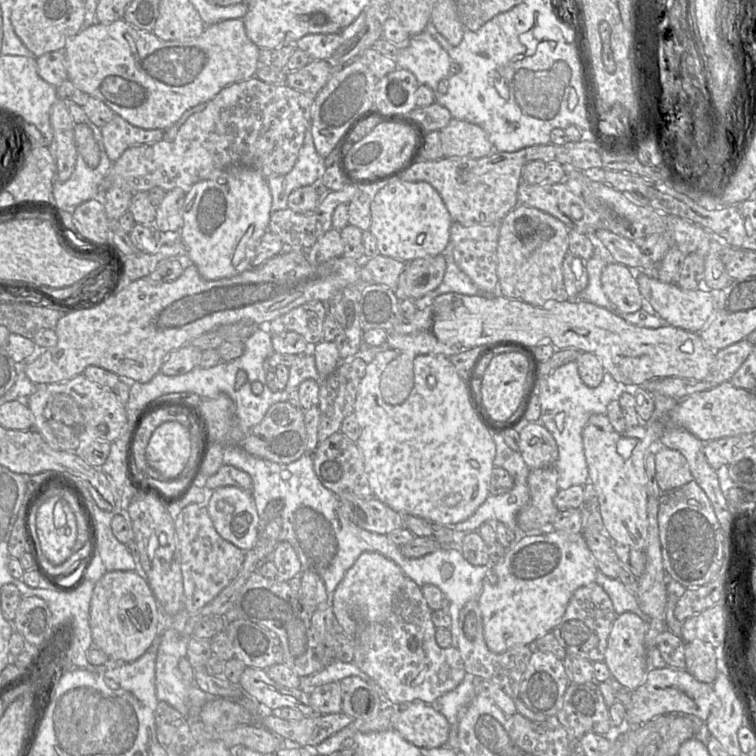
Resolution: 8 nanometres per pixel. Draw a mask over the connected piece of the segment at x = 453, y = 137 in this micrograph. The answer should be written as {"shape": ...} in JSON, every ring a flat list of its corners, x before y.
{"shape":[[452,118,439,132,445,157,483,158,494,152,487,133,470,122]]}

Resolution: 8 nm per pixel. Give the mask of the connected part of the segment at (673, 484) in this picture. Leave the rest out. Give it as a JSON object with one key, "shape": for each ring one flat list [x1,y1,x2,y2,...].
{"shape":[[663,445,655,448,656,480,662,493,670,493,693,480,686,458]]}

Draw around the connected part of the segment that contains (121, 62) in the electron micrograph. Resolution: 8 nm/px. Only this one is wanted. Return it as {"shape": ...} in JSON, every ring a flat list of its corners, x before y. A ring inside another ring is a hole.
{"shape":[[122,18,110,24,94,23,83,28,65,47,68,79,82,92,105,103,115,114,141,129,165,130,189,109,208,103,225,87,256,74,260,48,247,36,242,19,206,25,203,33,183,41,164,41,138,29]]}

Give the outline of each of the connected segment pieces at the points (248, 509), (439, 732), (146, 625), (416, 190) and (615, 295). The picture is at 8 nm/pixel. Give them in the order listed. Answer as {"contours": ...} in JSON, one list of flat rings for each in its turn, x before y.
{"contours":[[[233,486,218,487,207,508,223,539,245,553,256,545,260,518,252,492]],[[418,702,398,705,392,728,409,743,425,749,445,746,450,731,447,719,438,710]],[[135,570,109,571,109,572,106,571,103,573,101,578,96,582,92,593,92,598,90,602,89,624,90,624,91,635,93,640,93,646,98,647,106,655,108,655,109,657,111,657,112,659,114,659,119,663,127,663,137,660,148,650,148,648,151,646,157,635,160,635,160,641,161,641,162,630,160,630,159,605,152,593,151,588,148,585,147,580,140,577]],[[392,179,378,190,371,205,369,231,375,237,378,254,402,262,442,254,450,241,452,218,440,194,427,182]],[[608,263,601,275,602,289,616,309,623,313,635,313,643,309,637,277,632,269,617,263]]]}

